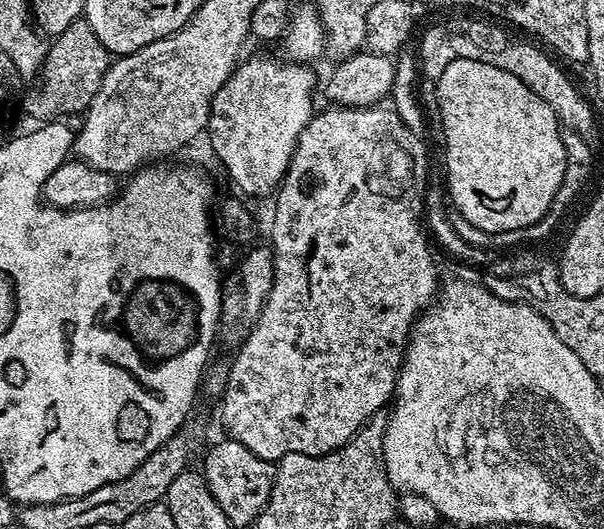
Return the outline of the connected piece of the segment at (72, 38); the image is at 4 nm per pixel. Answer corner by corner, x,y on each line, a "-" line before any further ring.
80,18
69,22
69,26
65,26
65,30
61,30
61,34
46,45
41,63
38,65
39,77
32,82
28,92
26,89
22,93
21,104
23,100
24,110
35,119
35,122
67,118
63,116
71,116
74,112
86,113
112,63
112,53
107,51
101,38
93,34
86,19

